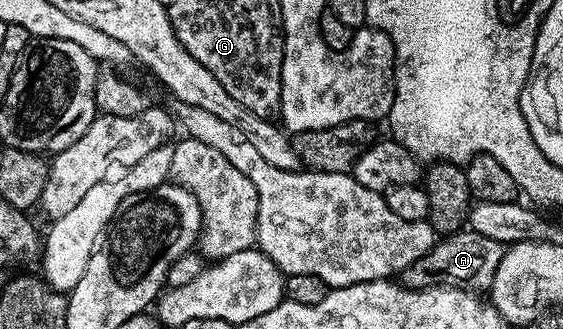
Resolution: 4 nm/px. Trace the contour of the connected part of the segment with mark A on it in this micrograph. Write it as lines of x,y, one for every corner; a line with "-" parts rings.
460,229
452,235
440,238
413,265
401,273
401,282
405,287
421,291
424,287
462,287
483,293
493,285
497,265
501,265
504,244
493,241
493,237
481,237
481,233
470,229

